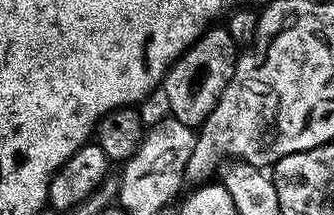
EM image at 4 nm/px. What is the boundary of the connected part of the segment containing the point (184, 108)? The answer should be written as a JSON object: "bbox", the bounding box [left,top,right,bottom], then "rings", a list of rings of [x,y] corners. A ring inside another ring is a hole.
{"bbox":[161,26,237,130],"rings":[[[212,26],[171,63],[171,69],[163,76],[161,93],[167,99],[167,108],[171,111],[168,113],[178,124],[195,130],[207,121],[219,104],[225,86],[229,86],[229,78],[233,78],[236,59],[237,46],[227,27]]]}

